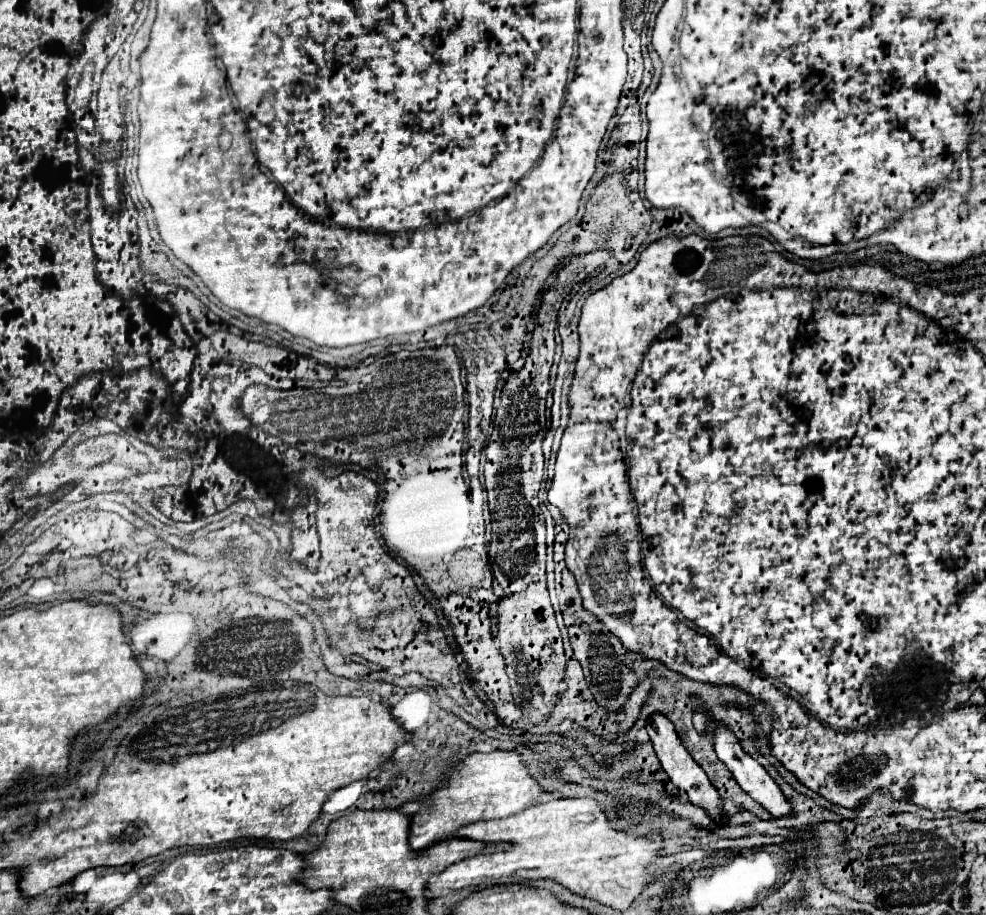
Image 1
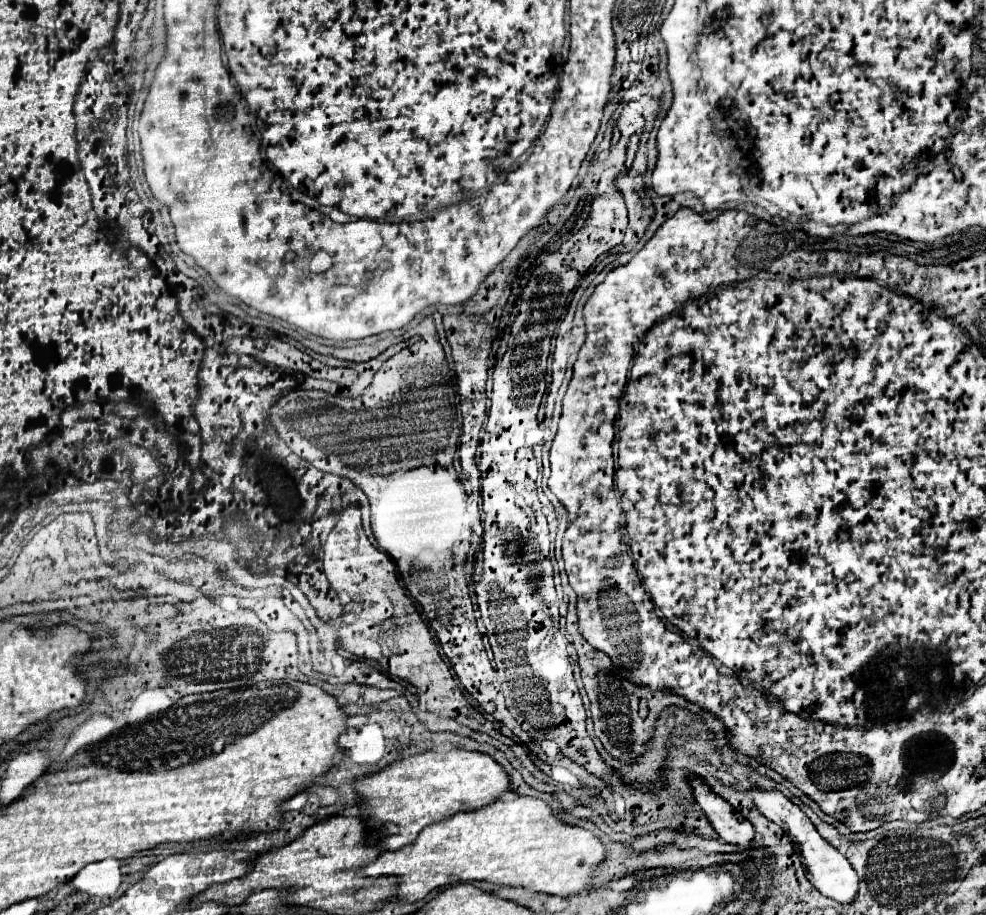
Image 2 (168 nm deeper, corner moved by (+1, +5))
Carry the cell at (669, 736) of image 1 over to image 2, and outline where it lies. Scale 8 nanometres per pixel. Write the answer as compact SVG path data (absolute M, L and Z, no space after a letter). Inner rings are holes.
M692 777L690 783L698 807L706 813L720 839L742 849L750 849L754 841L754 827L750 825L750 821L746 821L738 811L734 811L722 797L714 795L702 779Z

